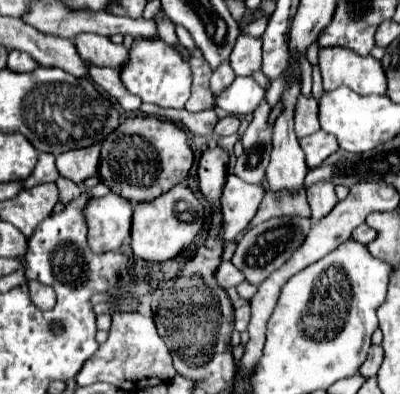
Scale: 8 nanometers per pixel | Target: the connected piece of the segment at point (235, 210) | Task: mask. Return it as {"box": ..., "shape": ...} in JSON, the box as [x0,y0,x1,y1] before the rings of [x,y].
{"box":[222,175,264,241],"shape":[[[228,175],[224,193],[222,193],[222,221],[224,221],[224,241],[232,241],[238,231],[242,231],[258,211],[258,205],[264,197],[262,185],[250,185]]]}

